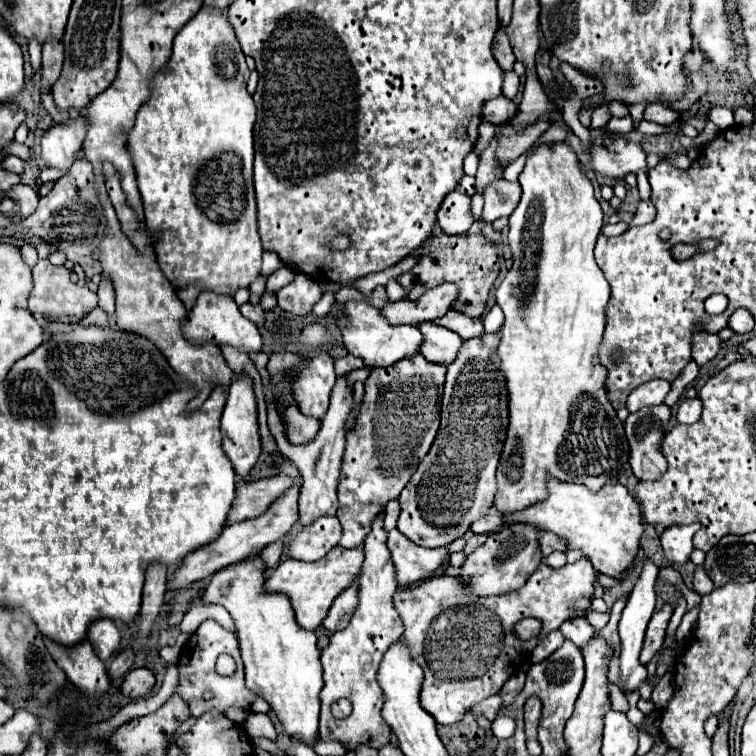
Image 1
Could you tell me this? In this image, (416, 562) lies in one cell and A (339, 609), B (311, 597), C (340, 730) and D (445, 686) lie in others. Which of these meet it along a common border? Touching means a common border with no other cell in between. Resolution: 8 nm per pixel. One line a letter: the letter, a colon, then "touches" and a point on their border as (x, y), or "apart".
A: apart
B: apart
C: touches (391, 560)
D: touches (421, 581)

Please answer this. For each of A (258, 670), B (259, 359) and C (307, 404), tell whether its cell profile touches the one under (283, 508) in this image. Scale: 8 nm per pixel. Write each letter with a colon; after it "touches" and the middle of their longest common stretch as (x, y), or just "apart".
A: touches (230, 564)
B: touches (297, 502)
C: apart

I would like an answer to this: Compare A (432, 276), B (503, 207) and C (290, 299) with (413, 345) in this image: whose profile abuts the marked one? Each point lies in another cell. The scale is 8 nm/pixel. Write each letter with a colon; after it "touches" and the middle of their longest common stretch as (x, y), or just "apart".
A: apart
B: apart
C: apart

